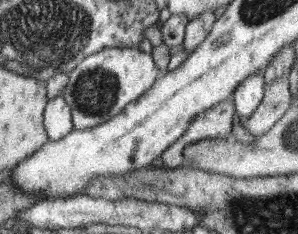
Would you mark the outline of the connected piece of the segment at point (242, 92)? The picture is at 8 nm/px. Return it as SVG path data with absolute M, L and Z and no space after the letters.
M256 72L248 76L232 94L237 115L241 120L249 119L264 97L264 75Z

